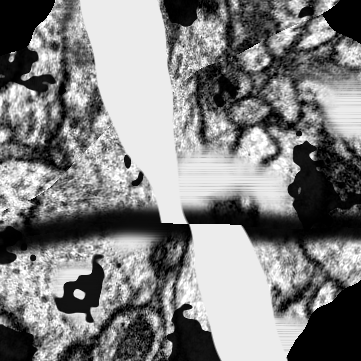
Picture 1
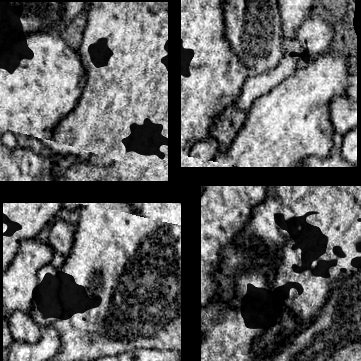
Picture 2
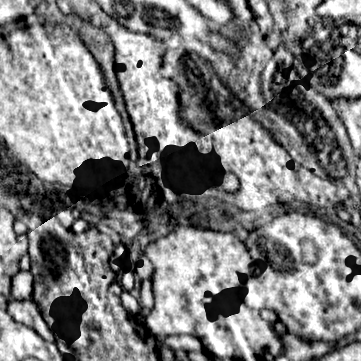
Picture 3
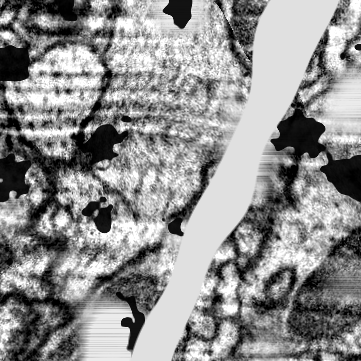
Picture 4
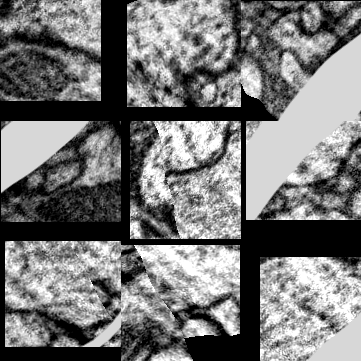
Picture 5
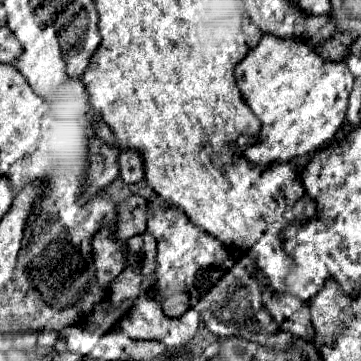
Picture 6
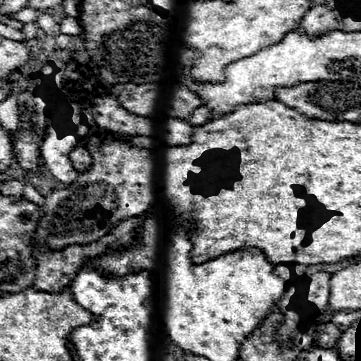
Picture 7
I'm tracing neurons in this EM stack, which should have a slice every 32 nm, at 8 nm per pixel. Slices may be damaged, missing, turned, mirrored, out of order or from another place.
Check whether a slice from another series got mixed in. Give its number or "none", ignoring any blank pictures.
3

